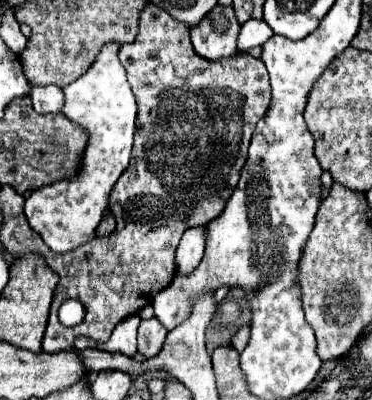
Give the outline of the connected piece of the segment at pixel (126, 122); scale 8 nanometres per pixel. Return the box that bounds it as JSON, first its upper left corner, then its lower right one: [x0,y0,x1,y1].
[24,44,137,254]

